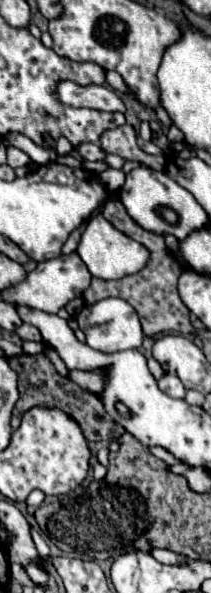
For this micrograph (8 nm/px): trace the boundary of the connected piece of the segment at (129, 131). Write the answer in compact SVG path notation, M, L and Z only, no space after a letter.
M130 124L118 126L114 130L106 130L100 136L100 148L106 154L118 154L124 160L132 160L138 162L142 166L148 166L154 171L163 171L165 169L166 160L162 156L154 156L146 154L136 140L136 132Z

